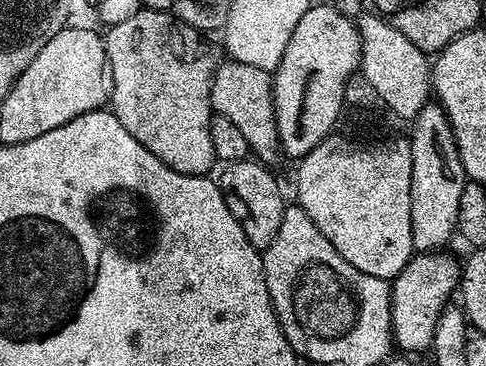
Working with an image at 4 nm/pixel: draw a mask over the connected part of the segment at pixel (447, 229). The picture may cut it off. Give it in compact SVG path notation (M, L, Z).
M428 103L414 117L409 140L411 143L411 234L415 253L433 253L447 247L451 236L459 228L457 211L461 207L461 191L469 180L461 155L457 151L457 139L447 119L447 113L438 103Z

